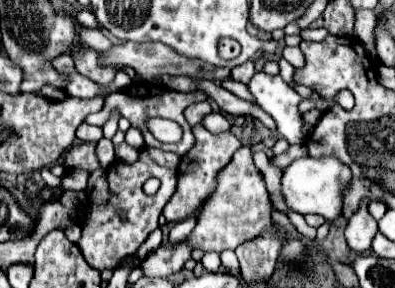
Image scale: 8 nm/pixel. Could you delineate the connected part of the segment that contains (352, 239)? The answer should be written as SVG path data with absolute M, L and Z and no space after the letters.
M363 201L359 211L349 219L349 223L345 227L345 239L347 239L349 247L357 255L361 255L371 249L371 241L377 231L379 231L377 221L367 213L367 201Z

